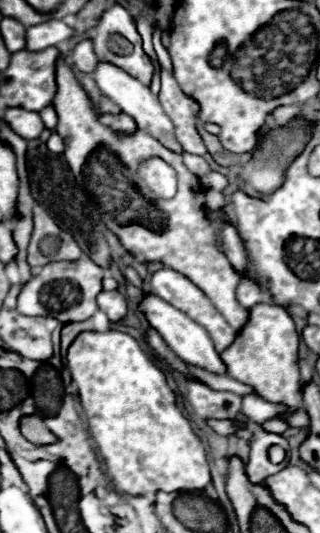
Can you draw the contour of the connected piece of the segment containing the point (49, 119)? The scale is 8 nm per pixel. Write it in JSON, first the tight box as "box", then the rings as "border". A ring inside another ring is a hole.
{"box":[40,105,58,131],"border":[[[52,105],[44,107],[44,109],[40,111],[40,117],[42,117],[44,125],[46,125],[50,131],[54,131],[54,129],[56,129],[56,123],[58,123],[58,115],[56,115],[56,111],[54,111],[54,107],[52,107]]]}

